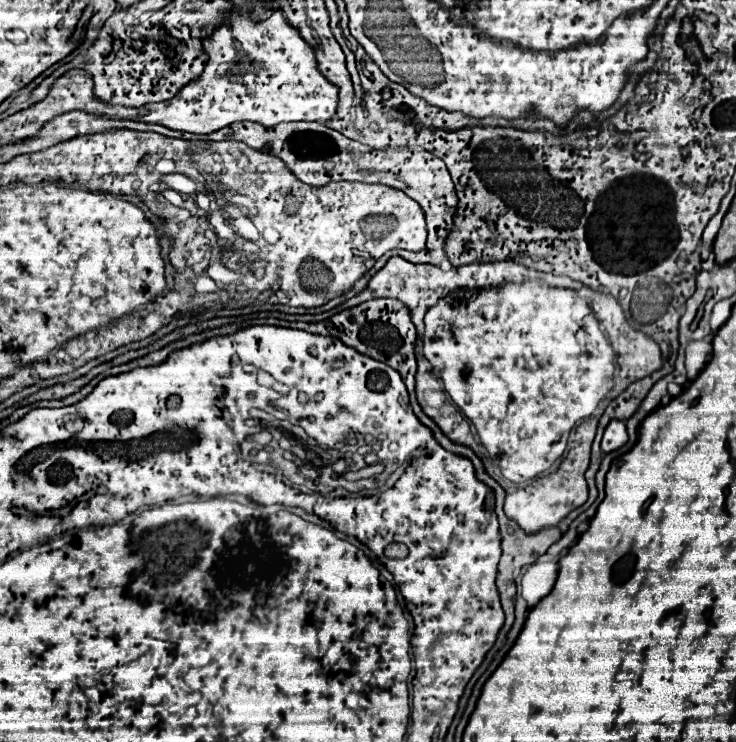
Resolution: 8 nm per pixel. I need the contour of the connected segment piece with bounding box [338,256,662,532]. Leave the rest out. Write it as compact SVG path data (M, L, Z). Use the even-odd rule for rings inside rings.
M394 256L394 258L390 258L388 260L388 264L382 268L382 270L378 270L374 276L372 276L372 280L368 282L368 286L358 294L358 296L354 296L354 298L350 298L350 300L346 300L342 306L338 306L338 310L346 310L346 308L352 308L352 306L356 306L356 304L362 304L362 302L368 302L368 300L372 300L372 298L396 298L396 300L400 300L400 302L404 302L406 306L408 306L408 310L410 310L410 314L412 314L412 322L416 324L416 330L418 330L418 338L422 338L422 334L424 334L424 356L430 360L426 360L424 356L422 356L422 352L418 350L416 354L418 354L418 374L416 374L416 396L418 396L418 404L422 406L422 410L430 416L430 418L434 418L436 420L436 424L442 428L442 432L450 438L450 440L454 440L454 442L458 442L458 444L466 444L466 446L470 446L482 460L484 460L484 464L486 464L486 468L490 468L492 466L492 472L496 472L496 462L492 460L492 456L496 456L498 458L498 464L500 464L500 468L502 468L502 474L504 474L504 478L508 478L508 480L512 480L512 482L526 482L526 480L532 480L532 478L536 478L536 476L540 476L542 472L546 472L560 456L562 456L562 452L564 452L564 456L562 456L562 464L552 472L552 474L548 474L548 476L542 476L542 478L538 478L538 480L534 480L534 484L530 484L528 488L520 488L520 486L516 486L516 484L508 484L508 480L502 484L504 486L504 490L508 492L508 496L506 496L506 504L504 504L504 512L510 516L510 518L514 518L518 524L520 524L520 528L524 528L526 532L538 532L540 528L548 528L548 526L556 526L564 516L568 516L574 508L578 508L578 506L582 506L586 500L588 500L588 486L586 486L586 480L584 480L584 472L588 470L588 462L590 462L590 444L592 444L592 440L594 440L594 434L596 434L596 420L598 418L594 418L594 416L598 416L596 412L594 412L594 408L598 406L598 402L608 394L608 390L614 386L614 396L618 396L628 384L632 384L634 380L640 380L640 378L644 378L644 376L648 376L648 374L652 374L652 372L656 372L660 366L662 366L662 356L660 356L660 348L658 348L658 344L652 340L652 338L648 338L648 336L644 336L640 330L634 330L632 326L628 326L628 322L626 322L626 318L624 318L624 312L622 312L622 308L620 308L620 304L616 302L616 300L612 300L610 296L604 296L604 294L596 294L596 292L592 292L590 288L584 286L581 282L572 280L567 276L554 276L550 273L540 272L530 268L524 268L524 266L518 266L518 264L514 264L514 262L494 262L494 264L468 264L468 266L460 266L460 268L452 268L452 270L448 270L448 272L444 272L444 270L440 270L438 266L432 266L432 264L412 264L412 262L406 262L404 258L400 258L400 256ZM598 322L600 322L600 326L604 328L604 332L606 332L606 336L610 338L610 342L612 342L612 346L614 346L614 350L612 350L612 346L610 346L610 342L606 340L606 336L604 336L604 332L600 330L600 326L598 326ZM432 400L442 400L442 404L440 406L432 406ZM458 408L468 416L468 420L476 426L476 430L478 430L478 436L480 436L480 442L486 446L486 450L492 454L492 456L488 456L488 452L484 452L484 446L476 440L476 436L470 432L470 422L466 420L466 416L458 410ZM582 418L586 418L582 424L580 424L580 428L576 428L576 430L572 430L574 428L574 424L578 422L578 420L582 420ZM586 448L586 454L588 454L588 458L582 458L582 450Z

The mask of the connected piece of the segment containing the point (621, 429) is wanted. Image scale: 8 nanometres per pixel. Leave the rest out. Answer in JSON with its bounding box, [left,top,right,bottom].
[602,420,628,452]

